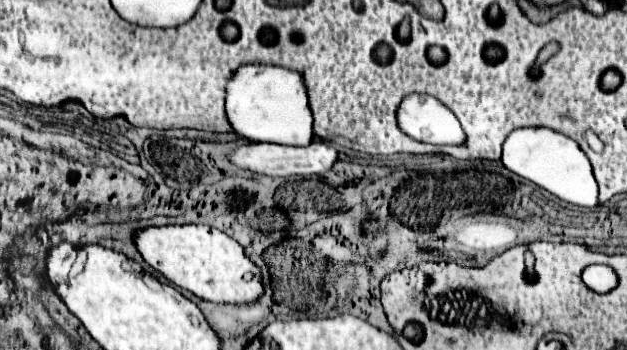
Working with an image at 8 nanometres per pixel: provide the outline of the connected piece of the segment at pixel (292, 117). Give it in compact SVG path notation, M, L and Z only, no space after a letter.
M243 65L235 73L235 79L227 85L227 117L235 127L235 133L249 141L277 143L277 145L309 145L311 133L311 109L307 109L307 91L295 71L269 65Z

